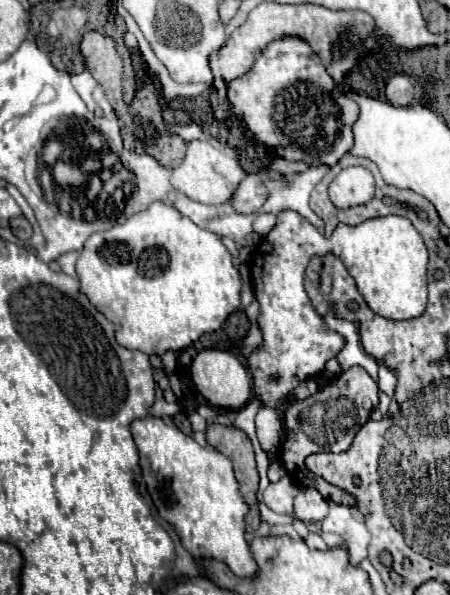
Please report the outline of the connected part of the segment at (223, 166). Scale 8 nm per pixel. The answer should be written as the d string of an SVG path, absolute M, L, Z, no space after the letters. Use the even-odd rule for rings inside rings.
M204 141L188 143L188 153L186 153L184 161L176 169L172 169L172 185L178 191L182 191L184 195L188 195L190 199L200 201L200 203L220 205L220 203L230 201L234 191L236 191L236 187L246 177L244 169L236 161L236 157L216 149L219 143L217 142L216 144L212 146L212 144L204 143Z

